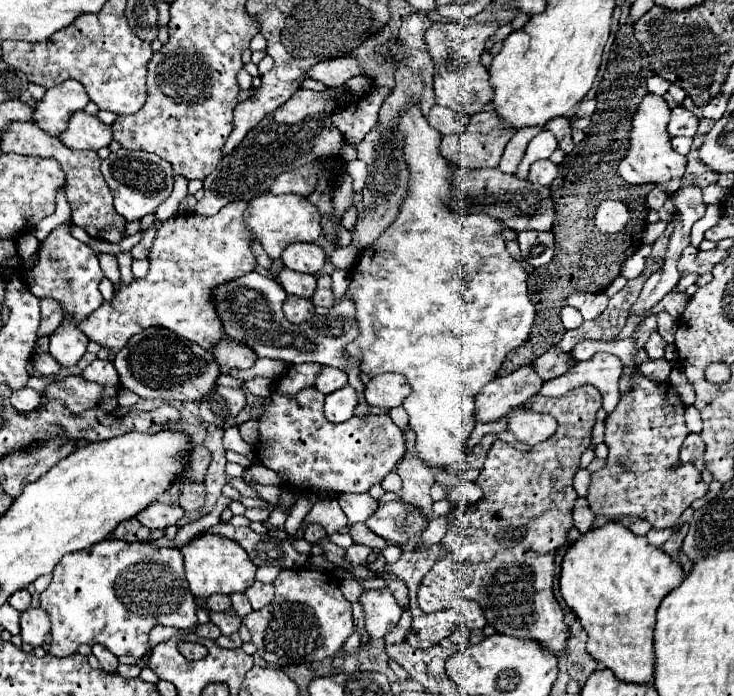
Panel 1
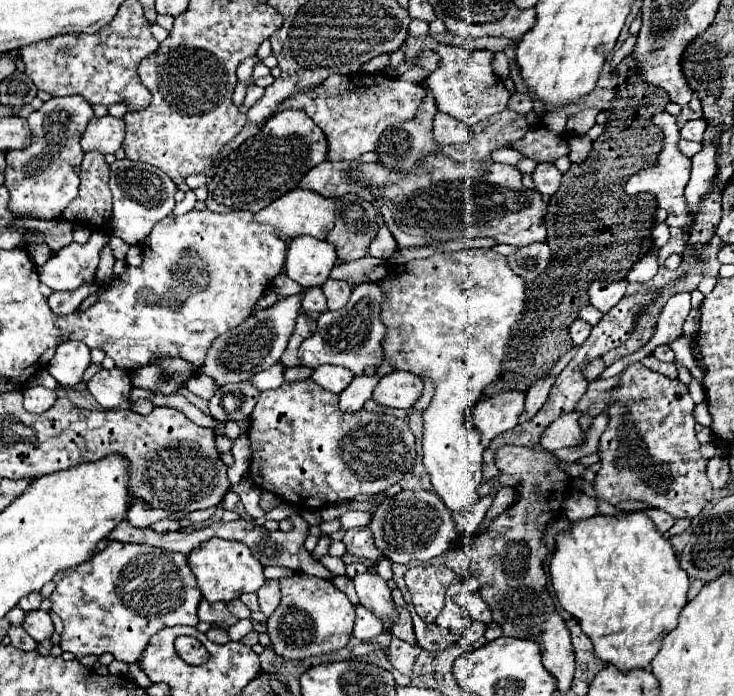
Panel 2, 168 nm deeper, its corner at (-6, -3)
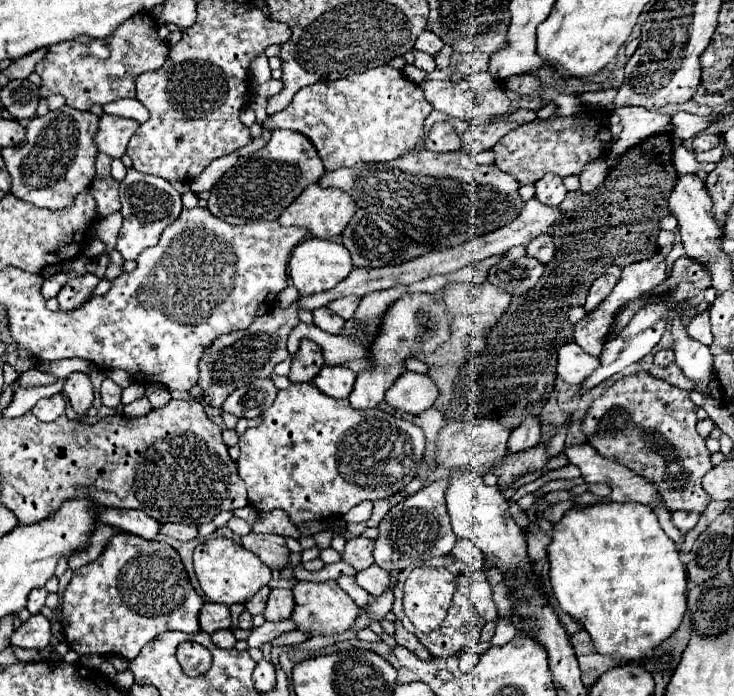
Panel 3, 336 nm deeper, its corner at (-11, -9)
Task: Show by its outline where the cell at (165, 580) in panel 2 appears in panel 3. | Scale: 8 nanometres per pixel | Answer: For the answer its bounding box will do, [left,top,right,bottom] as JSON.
[63,536,203,660]

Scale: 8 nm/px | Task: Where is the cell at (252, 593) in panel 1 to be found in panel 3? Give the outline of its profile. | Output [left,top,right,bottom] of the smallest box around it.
[265,588,295,622]

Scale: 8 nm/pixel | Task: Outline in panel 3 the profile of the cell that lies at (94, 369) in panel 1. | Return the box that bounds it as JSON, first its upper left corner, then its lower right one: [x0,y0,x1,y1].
[101,378,123,408]

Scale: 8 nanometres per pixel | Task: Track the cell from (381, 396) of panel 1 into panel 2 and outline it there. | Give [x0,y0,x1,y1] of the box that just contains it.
[374,372,422,408]

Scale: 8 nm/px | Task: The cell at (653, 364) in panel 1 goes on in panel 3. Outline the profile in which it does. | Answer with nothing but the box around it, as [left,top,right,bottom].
[649,364,693,390]

